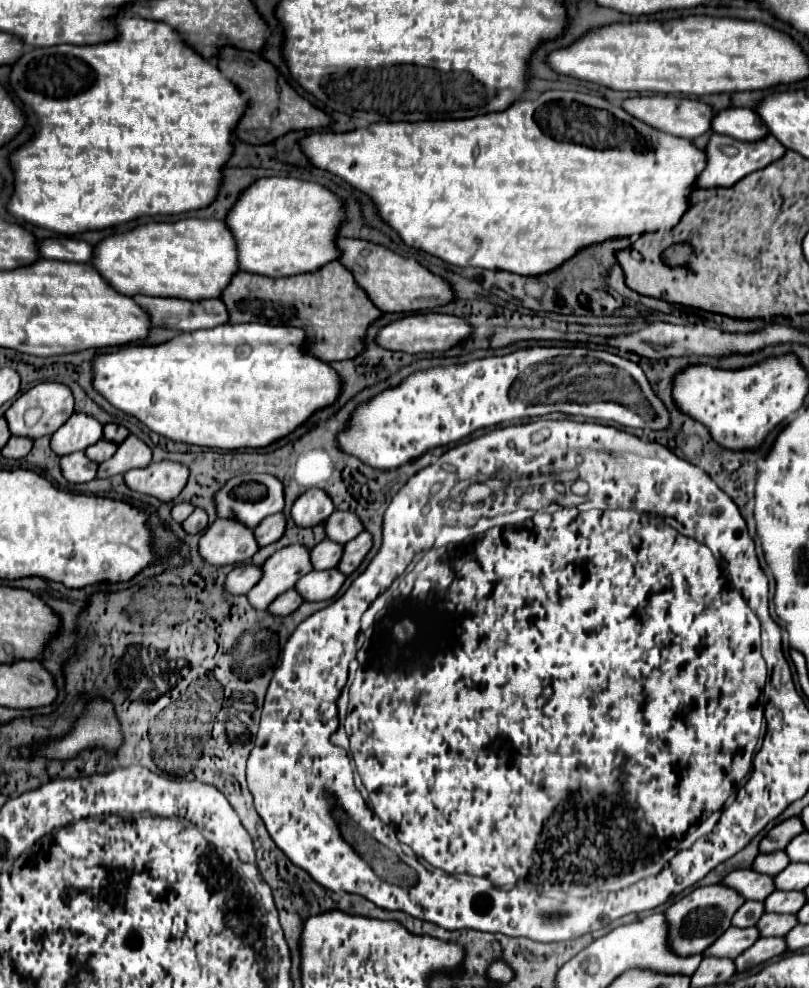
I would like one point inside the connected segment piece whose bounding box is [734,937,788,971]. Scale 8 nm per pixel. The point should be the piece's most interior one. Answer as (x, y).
(765, 948)

